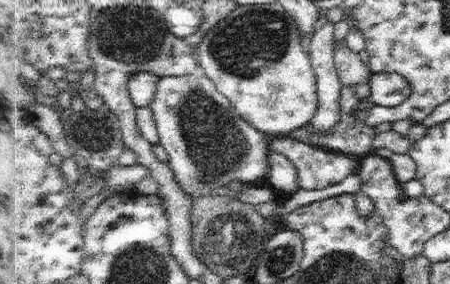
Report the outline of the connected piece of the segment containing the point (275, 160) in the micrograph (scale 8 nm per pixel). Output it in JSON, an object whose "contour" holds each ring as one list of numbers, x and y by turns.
{"contour":[[270,149,270,162,272,169,269,171,269,182,274,188,295,194,299,189,302,189,299,178,298,166,288,158,288,156]]}

